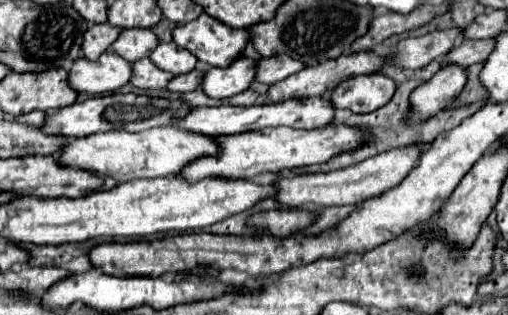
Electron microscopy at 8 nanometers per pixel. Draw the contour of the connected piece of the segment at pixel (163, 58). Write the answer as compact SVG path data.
M159 43L159 47L149 55L151 61L163 71L169 71L173 75L183 75L195 69L197 59L187 49L181 49L175 43Z

